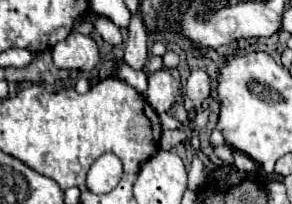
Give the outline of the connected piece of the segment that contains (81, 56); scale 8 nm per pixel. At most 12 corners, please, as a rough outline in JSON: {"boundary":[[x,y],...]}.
{"boundary":[[70,32],[52,48],[54,66],[92,72],[98,46]]}

